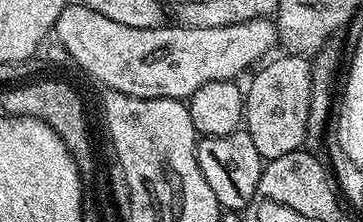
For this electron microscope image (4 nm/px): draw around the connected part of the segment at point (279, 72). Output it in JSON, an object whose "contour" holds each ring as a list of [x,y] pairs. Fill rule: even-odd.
{"contour":[[[282,55],[276,60],[268,59],[245,88],[242,123],[264,161],[300,151],[305,142],[305,126],[309,126],[311,60],[305,56]]]}

